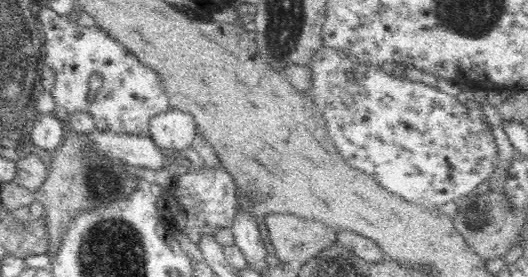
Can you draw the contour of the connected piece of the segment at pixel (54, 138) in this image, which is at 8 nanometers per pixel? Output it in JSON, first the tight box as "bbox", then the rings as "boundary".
{"bbox":[29,113,65,154],"boundary":[[[37,113],[29,127],[30,143],[53,154],[61,147],[65,132],[65,126],[54,113]]]}

